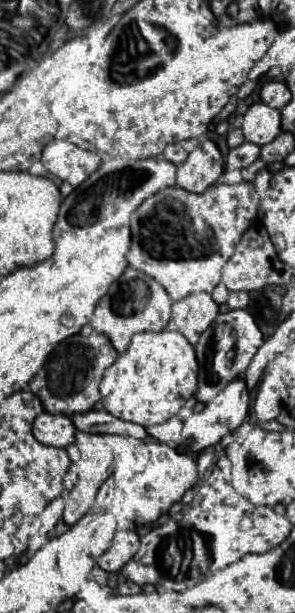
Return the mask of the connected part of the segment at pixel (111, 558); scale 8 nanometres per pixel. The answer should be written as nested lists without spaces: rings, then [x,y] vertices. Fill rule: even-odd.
[[[119,530],[115,534],[115,540],[113,540],[111,548],[97,560],[97,564],[105,572],[119,572],[133,558],[137,548],[139,548],[137,532],[133,532],[133,530]]]

